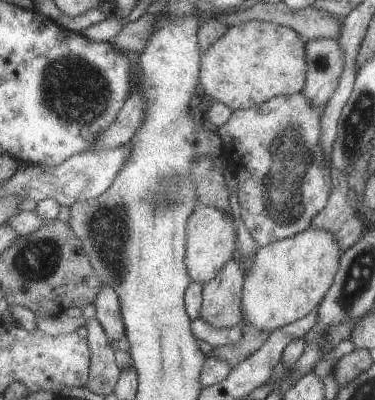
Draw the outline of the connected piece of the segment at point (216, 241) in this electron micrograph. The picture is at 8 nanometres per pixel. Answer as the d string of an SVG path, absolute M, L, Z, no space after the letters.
M199 205L187 221L187 247L185 251L185 267L191 282L205 285L209 283L229 259L234 259L237 243L237 230L233 216L229 217L221 209Z

